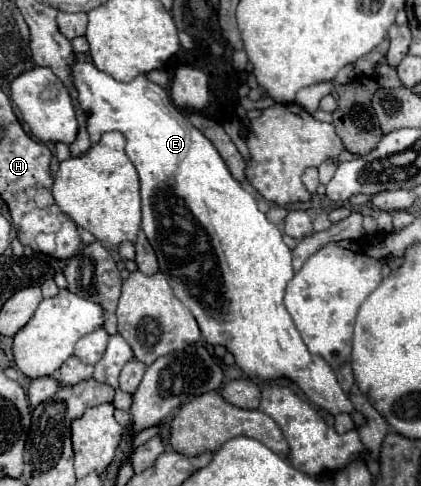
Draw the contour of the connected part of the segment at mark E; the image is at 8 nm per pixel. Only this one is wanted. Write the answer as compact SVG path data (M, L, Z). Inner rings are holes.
M75 54L71 78L73 88L77 90L77 102L81 110L87 112L87 132L91 142L97 144L101 136L111 130L121 132L127 140L127 156L141 178L141 228L159 258L161 272L171 284L175 296L193 312L205 340L213 346L225 346L227 352L233 354L241 372L249 378L289 378L321 410L327 410L333 416L347 412L355 418L357 426L363 424L363 416L351 406L335 378L335 372L321 356L307 350L283 304L285 284L293 278L291 250L285 246L279 228L267 222L265 214L257 208L255 198L231 176L211 140L193 128L189 112L194 111L179 110L169 100L167 90L151 82L145 74L139 74L131 82L117 82L113 76L97 70L93 62L89 62L87 54Z

